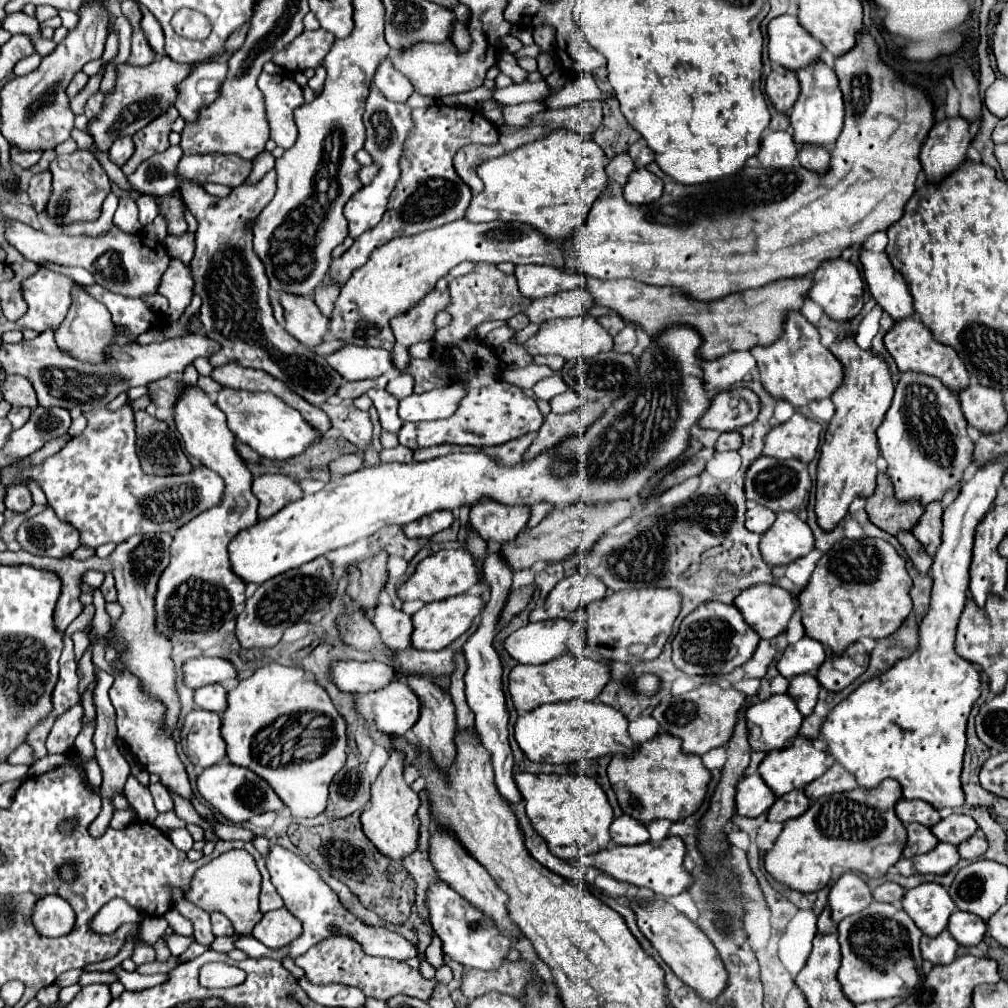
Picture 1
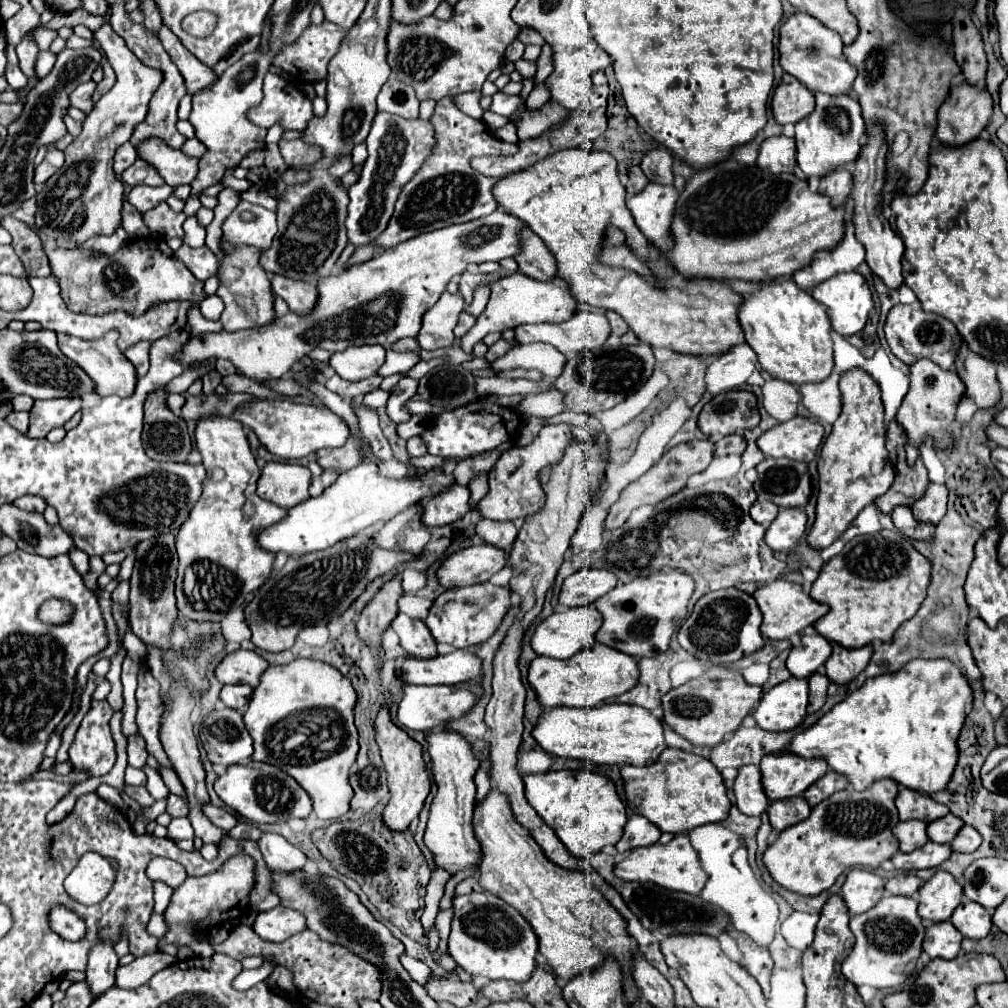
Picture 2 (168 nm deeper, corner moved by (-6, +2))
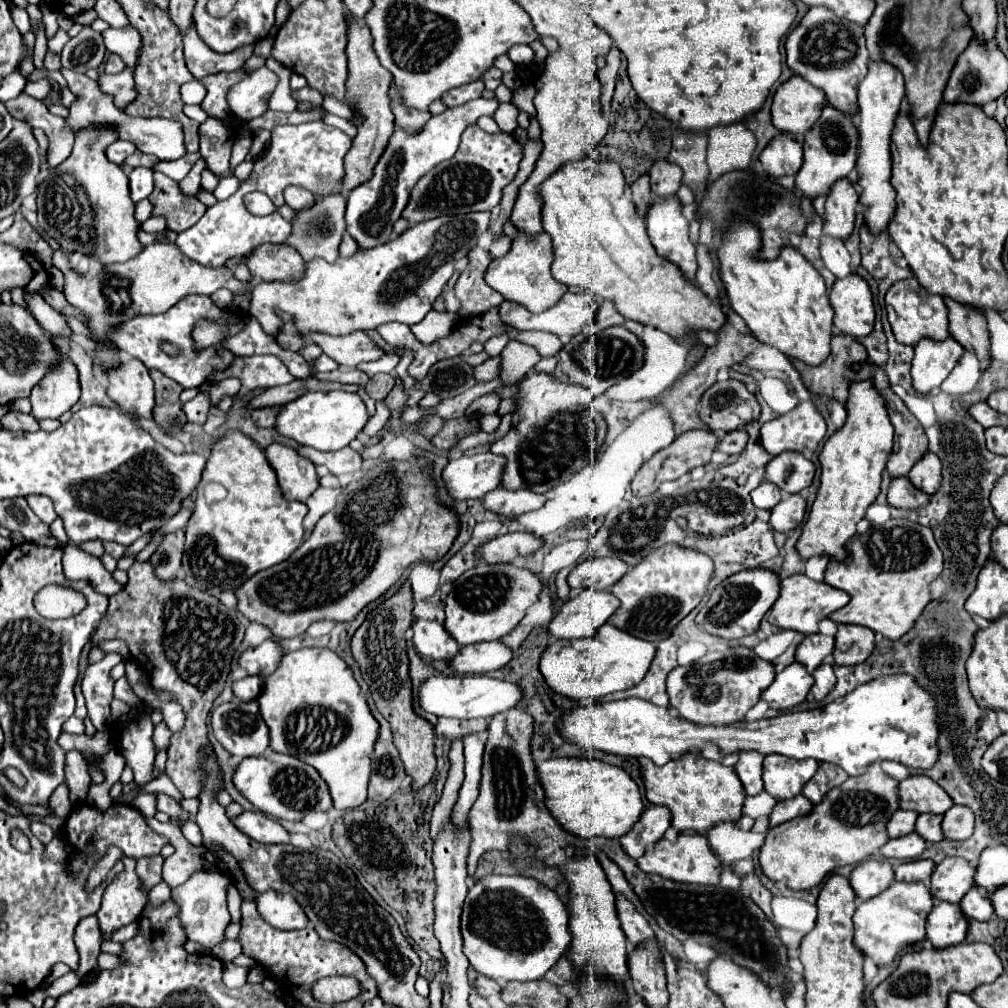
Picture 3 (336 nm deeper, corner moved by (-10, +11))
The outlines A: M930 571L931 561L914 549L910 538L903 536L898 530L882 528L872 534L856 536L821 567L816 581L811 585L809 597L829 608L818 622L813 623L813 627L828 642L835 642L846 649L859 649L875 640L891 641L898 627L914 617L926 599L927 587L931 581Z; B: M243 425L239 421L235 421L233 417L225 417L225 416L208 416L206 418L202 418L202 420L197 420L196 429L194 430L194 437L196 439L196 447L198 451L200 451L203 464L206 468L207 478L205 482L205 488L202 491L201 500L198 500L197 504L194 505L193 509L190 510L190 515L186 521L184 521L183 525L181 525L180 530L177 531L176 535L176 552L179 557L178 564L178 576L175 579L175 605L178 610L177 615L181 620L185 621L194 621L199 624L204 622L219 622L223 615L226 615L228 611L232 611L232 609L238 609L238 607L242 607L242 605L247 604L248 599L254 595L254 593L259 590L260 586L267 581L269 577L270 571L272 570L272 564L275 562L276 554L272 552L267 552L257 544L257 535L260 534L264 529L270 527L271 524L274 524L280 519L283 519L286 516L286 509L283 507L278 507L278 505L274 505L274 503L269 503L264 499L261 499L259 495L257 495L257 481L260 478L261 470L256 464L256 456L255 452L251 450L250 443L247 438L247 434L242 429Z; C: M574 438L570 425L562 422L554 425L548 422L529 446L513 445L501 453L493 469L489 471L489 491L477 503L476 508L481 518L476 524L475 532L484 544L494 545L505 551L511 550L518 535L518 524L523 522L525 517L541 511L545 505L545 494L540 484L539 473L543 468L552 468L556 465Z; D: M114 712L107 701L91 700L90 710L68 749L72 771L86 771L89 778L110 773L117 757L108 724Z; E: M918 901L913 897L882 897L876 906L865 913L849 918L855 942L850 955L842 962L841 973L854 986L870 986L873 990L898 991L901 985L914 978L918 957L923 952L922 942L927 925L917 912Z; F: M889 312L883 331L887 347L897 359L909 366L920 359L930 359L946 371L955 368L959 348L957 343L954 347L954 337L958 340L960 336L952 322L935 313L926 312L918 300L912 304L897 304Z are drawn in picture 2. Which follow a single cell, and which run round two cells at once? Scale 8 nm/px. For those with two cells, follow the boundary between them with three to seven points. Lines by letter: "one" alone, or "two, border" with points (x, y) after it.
A: one
B: one
C: two, border (481, 518), (510, 520), (518, 523)
D: one
E: one
F: one

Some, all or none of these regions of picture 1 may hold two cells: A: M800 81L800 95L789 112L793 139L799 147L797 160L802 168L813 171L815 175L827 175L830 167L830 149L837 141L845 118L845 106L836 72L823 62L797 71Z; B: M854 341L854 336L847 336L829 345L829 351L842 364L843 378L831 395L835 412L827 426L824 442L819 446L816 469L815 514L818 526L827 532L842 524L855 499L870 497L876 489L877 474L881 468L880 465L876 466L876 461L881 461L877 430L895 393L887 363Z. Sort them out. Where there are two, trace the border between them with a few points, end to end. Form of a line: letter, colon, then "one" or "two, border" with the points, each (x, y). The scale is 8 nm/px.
A: two, border (799, 147), (815, 145), (830, 148)
B: one

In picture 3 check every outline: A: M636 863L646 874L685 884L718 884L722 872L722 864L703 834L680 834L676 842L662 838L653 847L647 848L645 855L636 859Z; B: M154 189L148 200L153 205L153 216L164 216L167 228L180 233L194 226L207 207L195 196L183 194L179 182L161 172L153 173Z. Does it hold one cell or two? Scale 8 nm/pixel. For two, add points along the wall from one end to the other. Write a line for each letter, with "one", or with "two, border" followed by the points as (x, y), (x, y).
A: one
B: one

